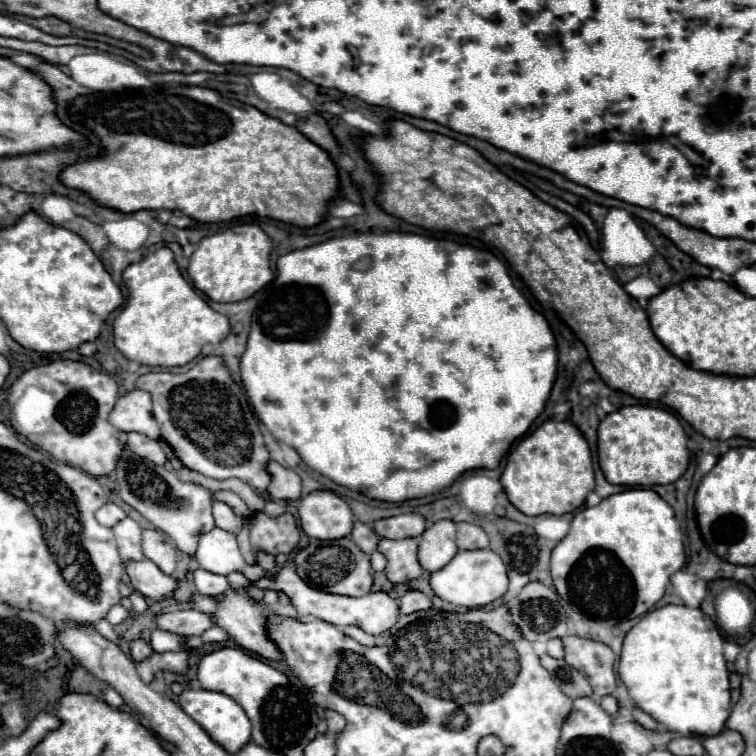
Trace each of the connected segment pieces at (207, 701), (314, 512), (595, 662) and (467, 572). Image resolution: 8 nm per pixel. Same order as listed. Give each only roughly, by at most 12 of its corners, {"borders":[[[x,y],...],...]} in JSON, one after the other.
{"borders":[[[184,689],[178,705],[232,755],[250,719],[228,695]],[[330,491],[300,499],[302,531],[322,541],[348,537],[354,515]],[[566,637],[566,663],[588,677],[594,695],[616,689],[608,645]],[[492,549],[458,551],[430,575],[432,591],[484,607],[508,589]]]}

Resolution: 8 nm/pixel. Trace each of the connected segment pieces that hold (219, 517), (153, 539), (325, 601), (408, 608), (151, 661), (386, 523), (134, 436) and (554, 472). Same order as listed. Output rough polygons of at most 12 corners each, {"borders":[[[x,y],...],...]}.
{"borders":[[[214,509],[216,527],[230,533],[236,531],[234,523],[242,523],[232,509]],[[156,529],[142,533],[144,555],[172,575],[178,549]],[[290,565],[274,589],[298,613],[336,627],[356,625],[370,635],[398,619],[388,593],[346,597],[316,591]],[[420,591],[400,595],[400,613],[430,609],[430,597]],[[190,649],[152,653],[136,665],[144,683],[158,671],[186,675]],[[418,513],[380,519],[374,531],[386,539],[420,537]],[[128,433],[128,447],[136,455],[166,463],[160,441],[142,433]],[[548,419],[500,483],[524,515],[562,515],[594,491],[590,447]]]}

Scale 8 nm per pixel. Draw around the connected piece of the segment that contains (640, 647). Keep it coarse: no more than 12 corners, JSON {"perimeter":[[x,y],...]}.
{"perimeter":[[664,605],[618,675],[668,731],[718,735],[730,683],[716,623]]}

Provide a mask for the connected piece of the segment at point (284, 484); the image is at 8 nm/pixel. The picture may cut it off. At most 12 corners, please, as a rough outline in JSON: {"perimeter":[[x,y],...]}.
{"perimeter":[[268,461],[272,477],[268,495],[290,501],[300,497],[300,477],[276,461]]}

